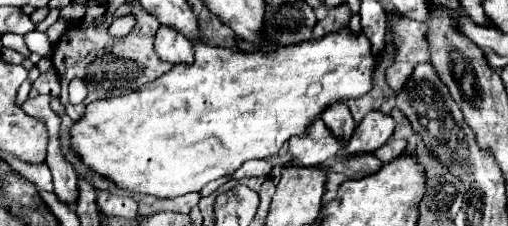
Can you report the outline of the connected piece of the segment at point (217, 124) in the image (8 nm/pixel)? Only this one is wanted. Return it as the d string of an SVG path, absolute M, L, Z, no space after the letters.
M343 28L343 30L335 32L335 34L327 34L325 38L315 40L315 42L301 42L297 46L285 46L285 48L279 48L275 52L257 50L257 52L251 52L251 54L243 54L243 52L237 52L233 48L211 48L211 46L205 46L205 43L200 42L194 45L194 51L195 62L189 68L187 66L173 66L161 78L143 84L139 90L135 90L131 94L95 100L95 102L89 102L85 106L83 116L77 122L73 122L73 126L69 130L69 136L71 136L69 148L81 158L81 162L93 174L99 174L99 176L111 180L117 188L127 190L131 194L151 194L151 196L161 198L161 200L171 200L171 198L177 198L181 194L199 192L207 182L217 180L221 176L233 174L247 160L269 158L271 154L277 154L279 148L291 136L303 134L307 130L309 122L313 122L325 110L325 106L329 106L333 102L341 102L341 100L345 102L347 98L359 98L359 96L367 94L371 90L371 74L373 74L373 70L375 70L375 66L379 62L379 58L373 58L373 52L369 50L369 40L363 34L359 38L355 38L349 28Z

